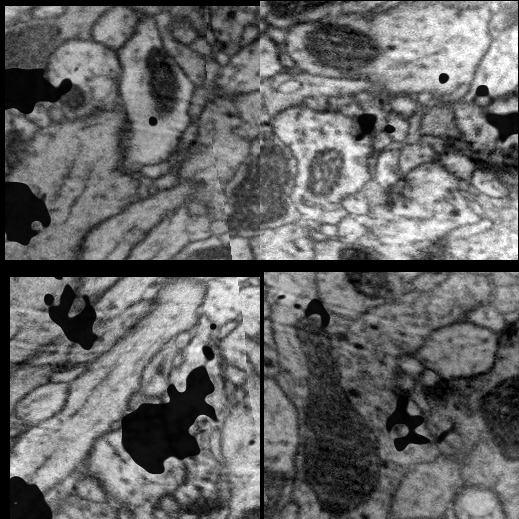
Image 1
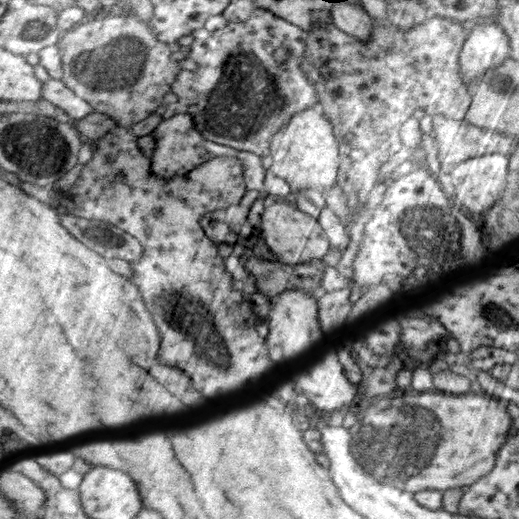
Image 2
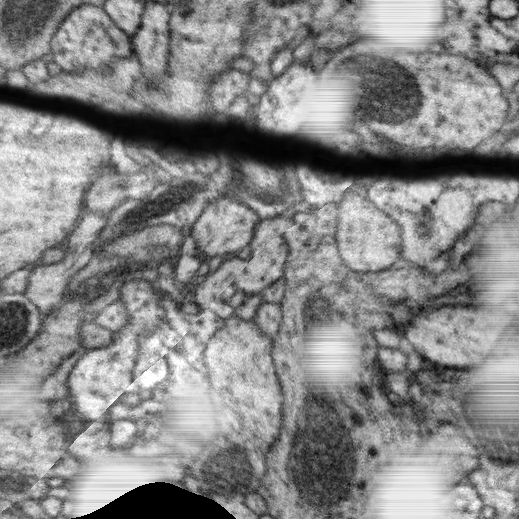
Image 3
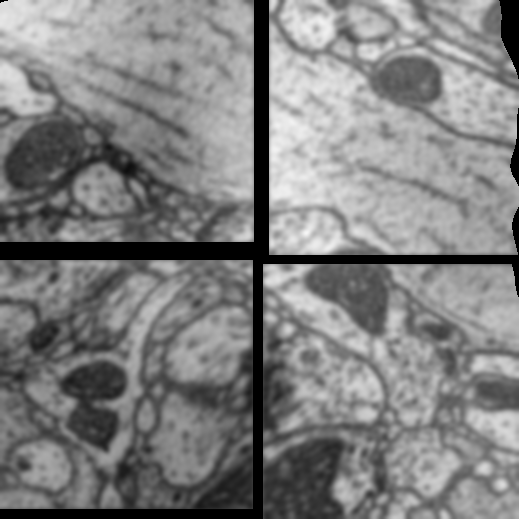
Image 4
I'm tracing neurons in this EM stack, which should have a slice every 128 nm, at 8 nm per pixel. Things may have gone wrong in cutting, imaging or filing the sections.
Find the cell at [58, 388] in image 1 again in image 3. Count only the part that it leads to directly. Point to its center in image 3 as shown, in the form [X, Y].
[6, 325]

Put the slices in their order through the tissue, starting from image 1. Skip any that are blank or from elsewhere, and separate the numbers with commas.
1, 3, 2, 4

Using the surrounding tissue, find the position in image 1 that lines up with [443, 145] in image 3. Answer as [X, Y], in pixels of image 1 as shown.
[418, 87]

